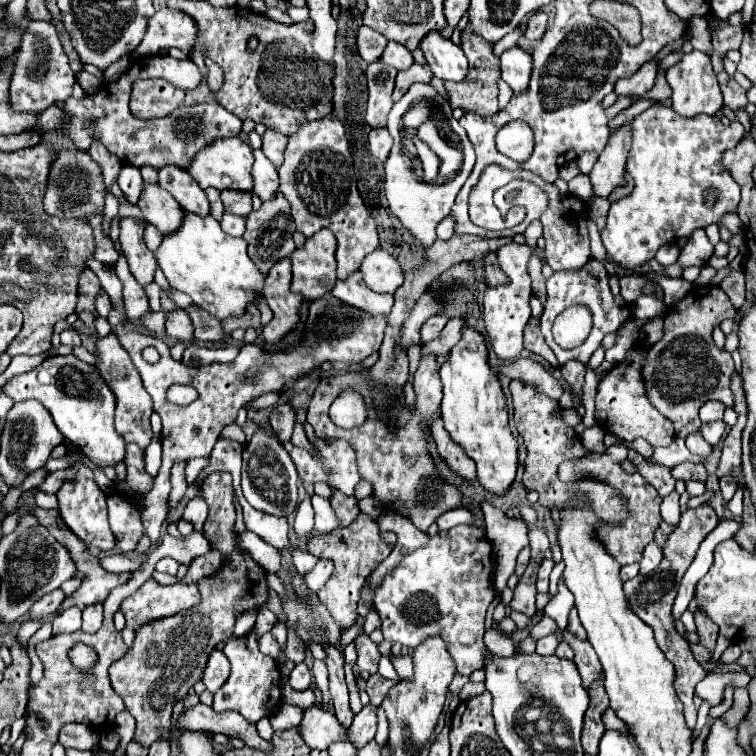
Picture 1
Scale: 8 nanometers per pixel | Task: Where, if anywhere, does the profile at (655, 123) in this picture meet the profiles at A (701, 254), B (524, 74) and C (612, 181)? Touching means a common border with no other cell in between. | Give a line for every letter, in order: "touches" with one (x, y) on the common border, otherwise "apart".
A: touches (694, 230)
B: apart
C: touches (630, 146)

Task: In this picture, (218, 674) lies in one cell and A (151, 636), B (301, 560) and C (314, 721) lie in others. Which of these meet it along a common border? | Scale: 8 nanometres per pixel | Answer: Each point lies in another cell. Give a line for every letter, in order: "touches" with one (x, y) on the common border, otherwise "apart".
A: touches (207, 660)
B: apart
C: apart

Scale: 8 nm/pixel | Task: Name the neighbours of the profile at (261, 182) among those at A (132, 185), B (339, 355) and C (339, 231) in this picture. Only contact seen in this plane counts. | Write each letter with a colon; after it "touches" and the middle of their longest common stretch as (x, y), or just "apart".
A: apart
B: apart
C: touches (278, 178)

